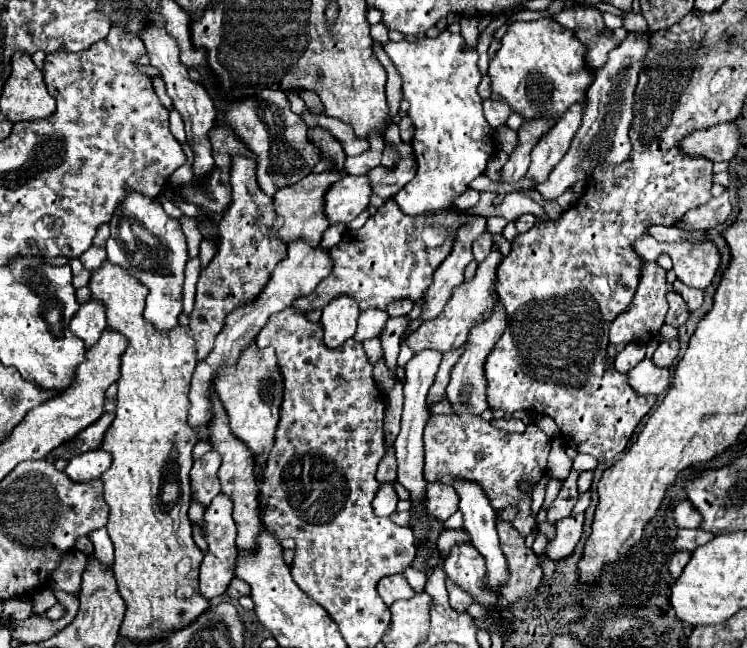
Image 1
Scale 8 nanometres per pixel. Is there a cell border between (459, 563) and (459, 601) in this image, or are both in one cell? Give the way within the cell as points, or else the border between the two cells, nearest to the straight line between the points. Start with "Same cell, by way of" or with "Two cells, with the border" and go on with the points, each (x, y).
Two cells, with the border (448, 578), (452, 579), (453, 583), (458, 584), (458, 586), (466, 590), (466, 592), (469, 592), (474, 597), (475, 601)

